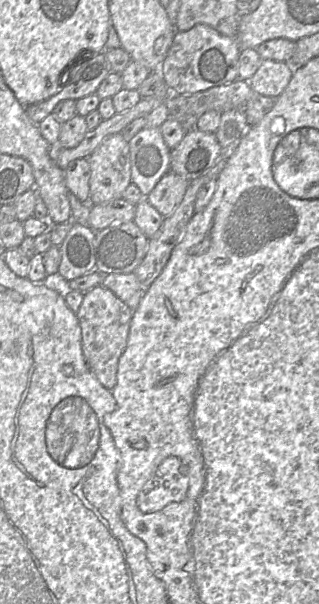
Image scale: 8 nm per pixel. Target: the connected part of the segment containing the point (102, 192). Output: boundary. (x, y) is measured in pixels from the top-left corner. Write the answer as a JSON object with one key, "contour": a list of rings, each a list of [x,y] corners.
{"contour":[[[121,133],[104,139],[88,157],[90,165],[89,202],[98,205],[122,198],[131,183],[129,142]]]}

